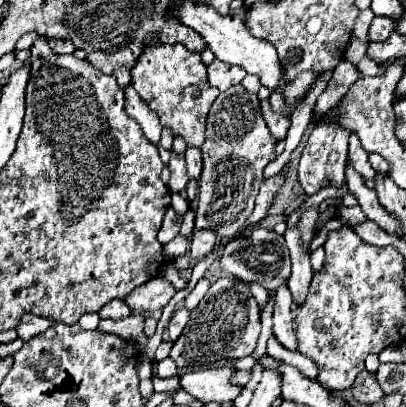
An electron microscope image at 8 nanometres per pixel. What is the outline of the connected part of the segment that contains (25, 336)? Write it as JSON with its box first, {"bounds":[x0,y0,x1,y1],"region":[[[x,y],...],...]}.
{"bounds":[16,314,52,342],"region":[[[24,314],[20,324],[16,326],[16,332],[18,336],[26,342],[30,338],[34,338],[34,334],[40,334],[42,330],[46,330],[48,326],[52,324],[52,320],[46,320],[46,318],[38,318],[34,314]]]}

